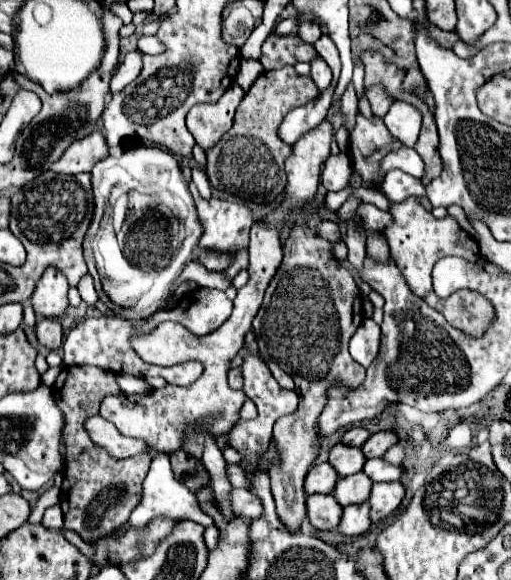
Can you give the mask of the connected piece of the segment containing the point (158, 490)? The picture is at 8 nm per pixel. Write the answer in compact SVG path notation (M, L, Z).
M157 456L153 462L151 462L151 468L143 480L143 492L141 492L141 500L137 504L137 508L131 512L129 520L119 528L121 532L117 532L117 536L121 536L123 532L127 530L133 530L133 528L145 528L145 524L149 524L149 520L155 520L155 518L171 518L175 522L181 522L181 520L193 520L201 526L214 526L213 520L201 512L199 504L197 504L197 498L189 492L189 488L185 488L185 484L177 482L173 472L171 472L171 466L169 466L169 458L167 456Z

